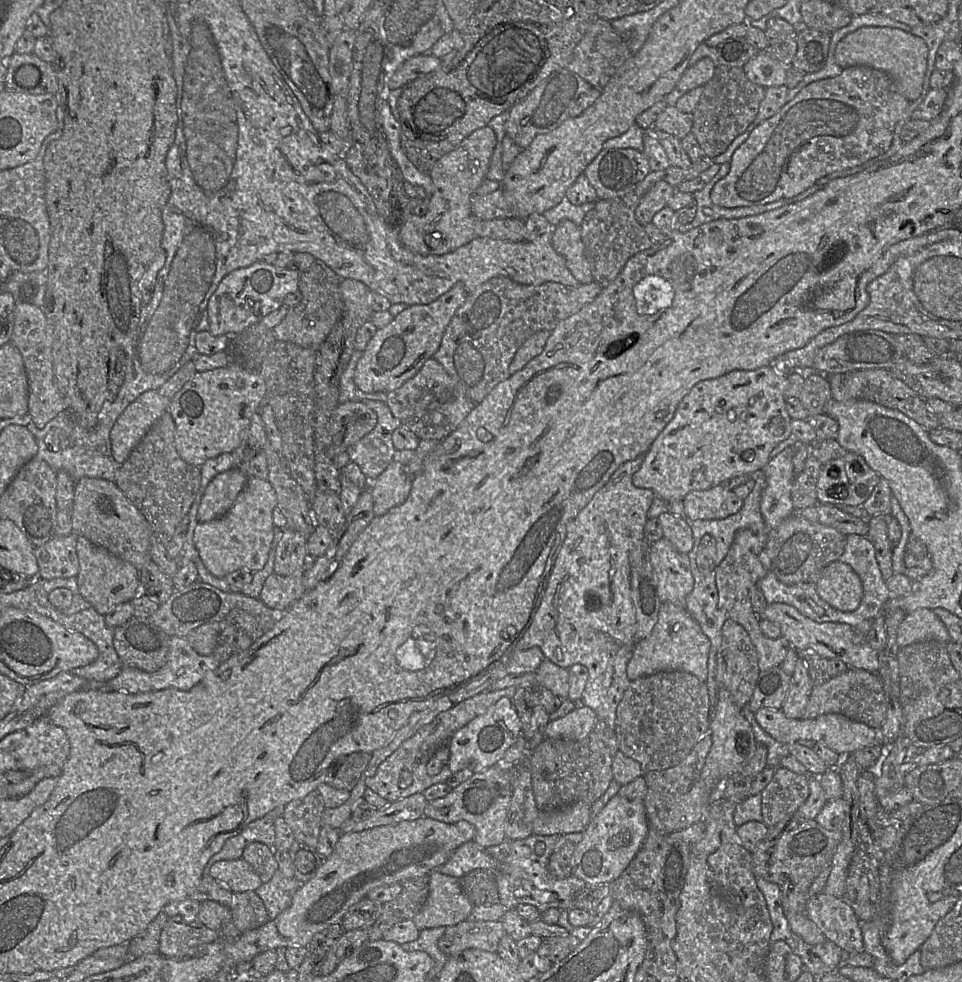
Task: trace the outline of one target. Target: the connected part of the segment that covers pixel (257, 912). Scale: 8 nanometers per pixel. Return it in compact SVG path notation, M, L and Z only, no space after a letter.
M255 891L234 893L230 911L232 921L241 934L257 929L270 920L263 901Z

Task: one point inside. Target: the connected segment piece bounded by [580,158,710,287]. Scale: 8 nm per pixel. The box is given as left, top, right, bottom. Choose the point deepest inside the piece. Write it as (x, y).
(610, 233)

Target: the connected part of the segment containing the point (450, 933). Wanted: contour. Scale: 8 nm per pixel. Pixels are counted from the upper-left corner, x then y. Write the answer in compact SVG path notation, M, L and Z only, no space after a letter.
M465 920L444 928L446 930L438 946L448 956L458 955L471 948L497 952L500 940L507 934L501 920Z

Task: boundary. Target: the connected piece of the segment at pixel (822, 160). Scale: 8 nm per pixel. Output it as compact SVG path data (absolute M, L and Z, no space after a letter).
M858 65L843 69L842 73L833 78L822 79L814 81L805 86L793 99L788 101L775 115L760 123L750 133L747 140L741 144L733 153L730 160L730 170L728 174L720 179L712 188L710 198L715 205L725 208L748 207L755 205L767 204L778 201L783 198L794 197L808 188L812 187L817 180L826 177L829 174L852 169L862 166L870 160L873 160L884 154L893 138L893 131L896 124L900 120L904 120L904 124L910 120L910 104L905 97L903 97L896 89L891 77L885 72L865 66Z

